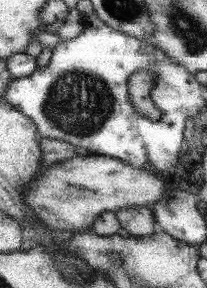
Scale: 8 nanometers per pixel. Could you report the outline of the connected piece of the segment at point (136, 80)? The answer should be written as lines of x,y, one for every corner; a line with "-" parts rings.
137,70
129,76
127,88
131,106
136,112
151,122
159,122
160,110
149,103
148,92
151,91
153,82
155,82
155,75
151,70

